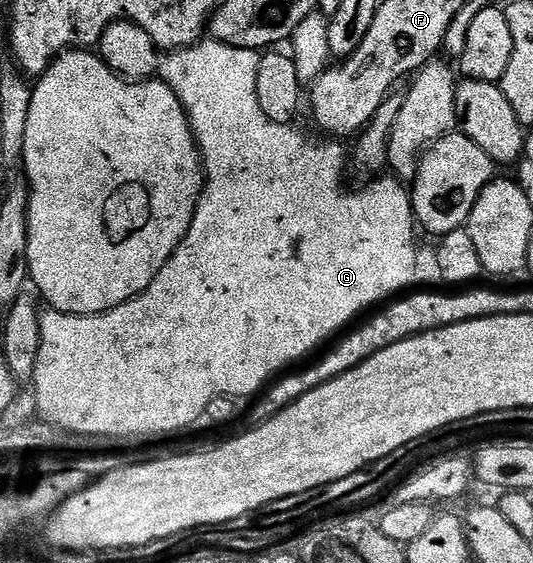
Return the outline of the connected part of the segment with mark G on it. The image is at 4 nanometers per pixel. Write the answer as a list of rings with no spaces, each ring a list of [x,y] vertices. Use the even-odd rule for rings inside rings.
[[[200,40],[194,46],[173,50],[160,57],[158,77],[166,86],[173,88],[181,100],[187,118],[191,121],[191,131],[195,133],[199,154],[203,157],[203,195],[195,209],[193,224],[189,224],[189,232],[185,232],[185,240],[181,240],[165,268],[157,272],[153,284],[149,284],[145,292],[133,296],[125,304],[117,304],[117,308],[103,314],[63,314],[60,310],[52,309],[40,313],[40,352],[37,354],[33,387],[35,406],[43,413],[39,413],[42,421],[51,423],[60,431],[88,434],[91,438],[155,438],[158,434],[175,434],[194,422],[198,423],[205,408],[209,408],[209,400],[242,400],[250,394],[258,395],[276,375],[290,367],[287,366],[290,362],[305,357],[310,350],[318,351],[318,346],[330,334],[338,335],[344,327],[360,317],[358,314],[362,310],[370,311],[410,287],[407,285],[414,280],[415,269],[419,266],[419,250],[415,247],[417,223],[408,187],[394,176],[379,176],[368,181],[371,183],[364,190],[346,190],[343,177],[349,173],[349,150],[339,143],[342,141],[331,136],[306,138],[301,131],[294,130],[294,125],[277,124],[269,120],[265,112],[261,112],[261,104],[257,100],[259,59],[260,55],[256,51],[233,48],[214,40]]]

